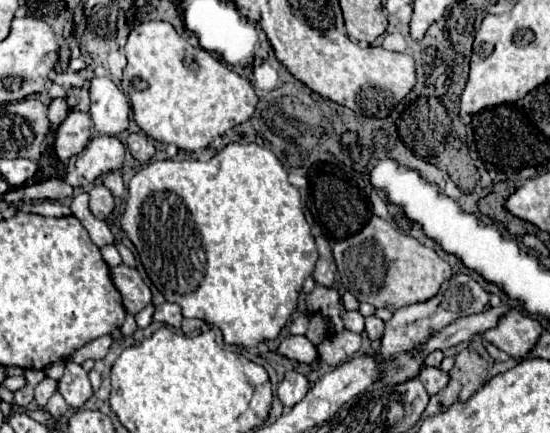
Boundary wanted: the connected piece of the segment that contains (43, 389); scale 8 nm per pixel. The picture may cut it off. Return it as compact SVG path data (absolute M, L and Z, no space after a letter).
M45 376L45 380L35 388L35 402L37 402L41 408L45 408L47 400L51 398L51 394L53 394L55 390L57 390L57 382L55 382L53 378Z

